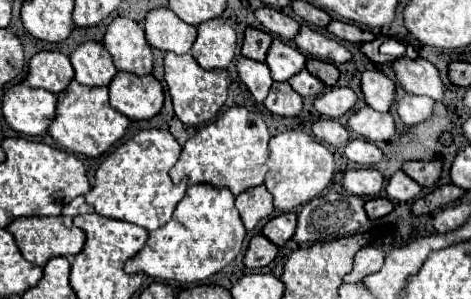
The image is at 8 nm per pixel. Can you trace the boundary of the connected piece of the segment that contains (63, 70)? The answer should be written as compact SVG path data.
M40 51L30 59L28 77L32 89L46 89L50 93L60 93L68 87L74 77L70 59L60 51Z

